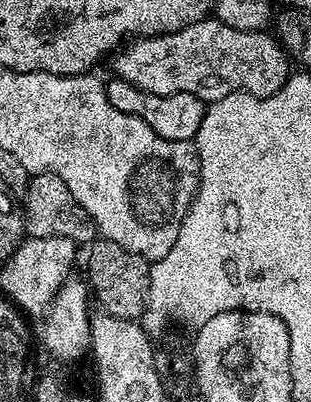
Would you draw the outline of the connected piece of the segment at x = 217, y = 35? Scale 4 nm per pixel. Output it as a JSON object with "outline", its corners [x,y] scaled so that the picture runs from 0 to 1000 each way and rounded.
{"outline":[[[662,47],[559,82],[418,100],[360,144],[360,179],[441,221],[498,236],[611,231],[662,256],[746,231],[868,241],[936,189],[936,144],[900,100],[865,87],[852,77],[759,72],[730,67],[730,57],[714,52]]]}

